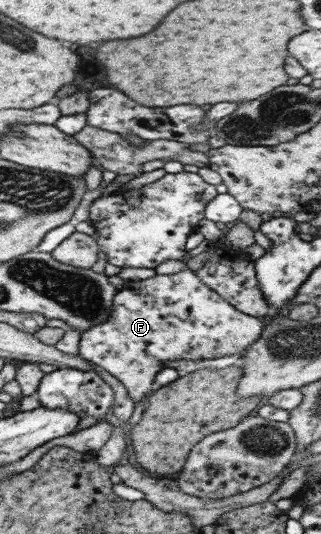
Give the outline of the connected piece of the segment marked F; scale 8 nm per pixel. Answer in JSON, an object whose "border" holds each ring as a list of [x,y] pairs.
{"border":[[[181,269],[177,273],[169,275],[155,275],[145,278],[145,280],[134,280],[134,281],[124,281],[121,289],[117,289],[115,295],[113,295],[113,300],[111,303],[111,311],[109,311],[109,317],[107,321],[97,324],[95,326],[89,327],[85,331],[80,332],[80,339],[77,348],[77,354],[82,359],[88,360],[97,366],[103,368],[113,375],[115,379],[121,383],[125,388],[125,391],[129,393],[129,397],[133,399],[134,405],[139,405],[139,403],[144,404],[149,398],[153,390],[153,380],[155,374],[163,368],[163,362],[171,362],[171,360],[207,360],[209,358],[219,358],[220,356],[231,356],[231,354],[243,353],[243,351],[250,346],[254,340],[260,337],[261,331],[263,330],[262,318],[252,317],[243,314],[242,312],[236,311],[235,308],[231,307],[226,300],[223,300],[215,291],[212,291],[201,282],[199,277],[195,276],[193,271],[189,269]]]}

